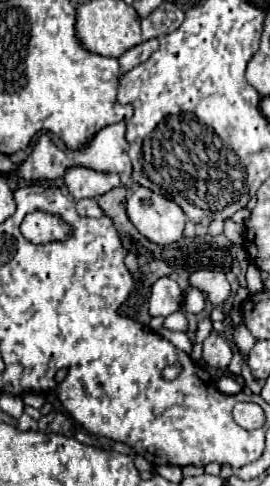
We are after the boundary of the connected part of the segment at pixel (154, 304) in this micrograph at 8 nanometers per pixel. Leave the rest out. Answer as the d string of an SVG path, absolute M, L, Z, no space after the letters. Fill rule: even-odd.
M169 276L159 278L151 288L149 298L149 314L151 316L169 316L181 308L183 302L183 290L177 286L177 282Z

